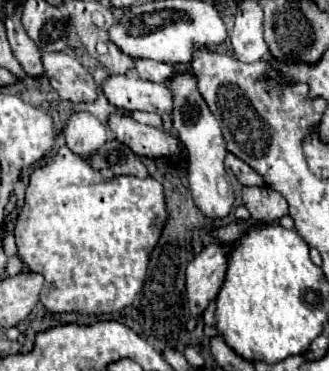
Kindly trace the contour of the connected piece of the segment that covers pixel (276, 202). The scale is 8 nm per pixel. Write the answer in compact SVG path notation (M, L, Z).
M244 186L242 188L242 202L248 208L254 222L278 222L282 216L288 214L288 202L280 192L270 186Z

